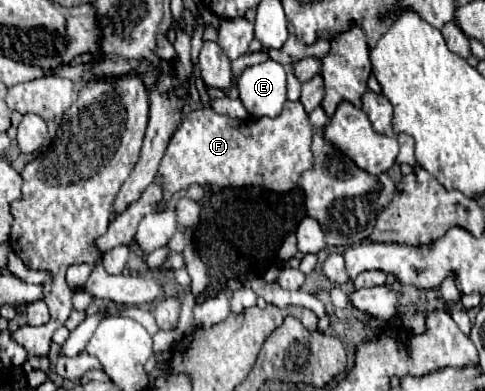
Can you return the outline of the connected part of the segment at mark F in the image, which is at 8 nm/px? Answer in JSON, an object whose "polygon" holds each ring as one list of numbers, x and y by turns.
{"polygon":[[287,101,281,115,275,119,231,119,215,113,209,107,189,113,173,133,167,151,161,159,159,173,163,175,165,193,173,195,193,183,221,187,261,185,283,193,297,185,303,171,313,165,311,155,313,127,299,101]]}

